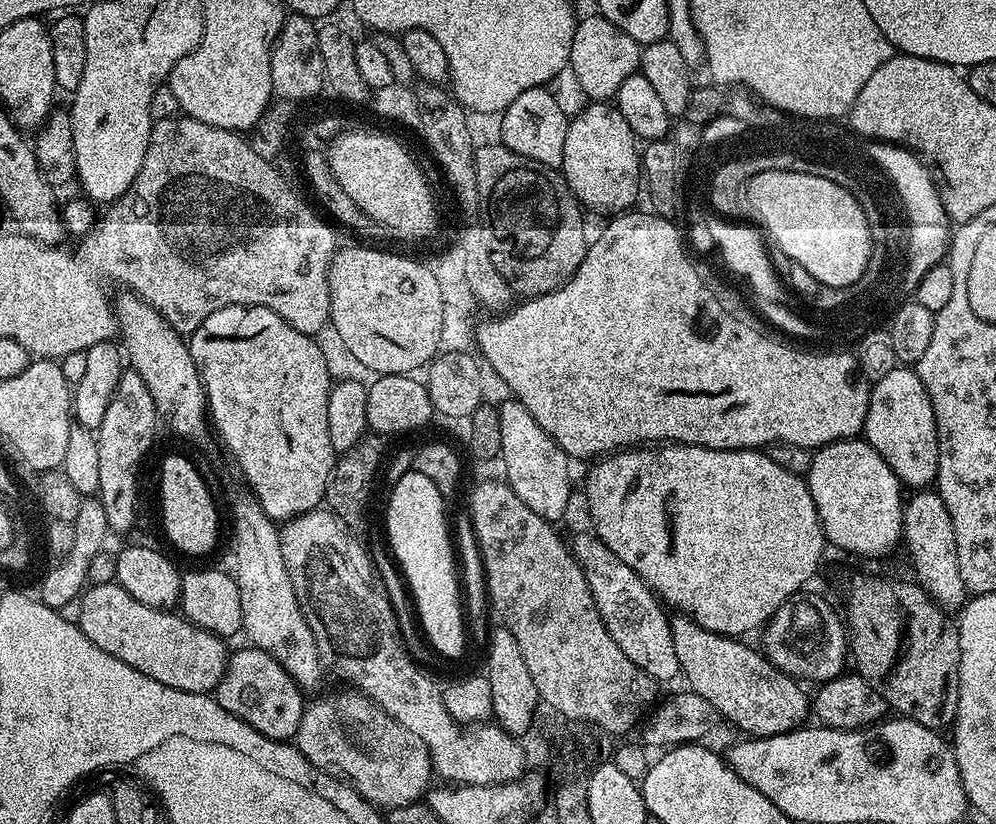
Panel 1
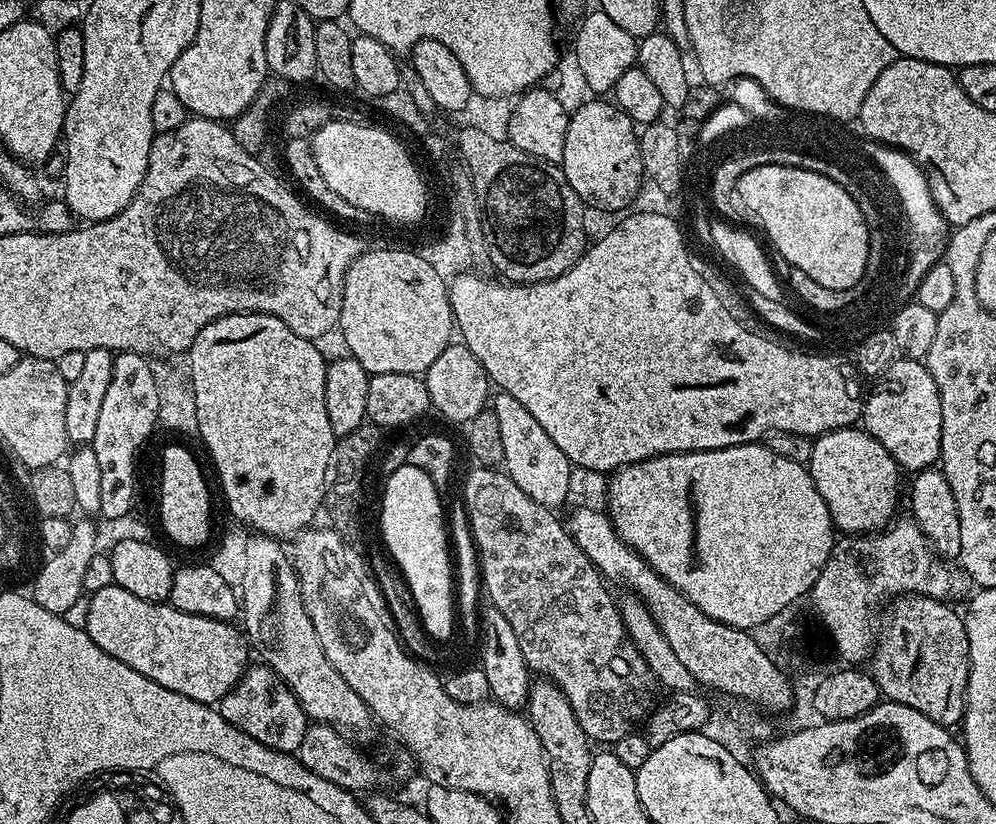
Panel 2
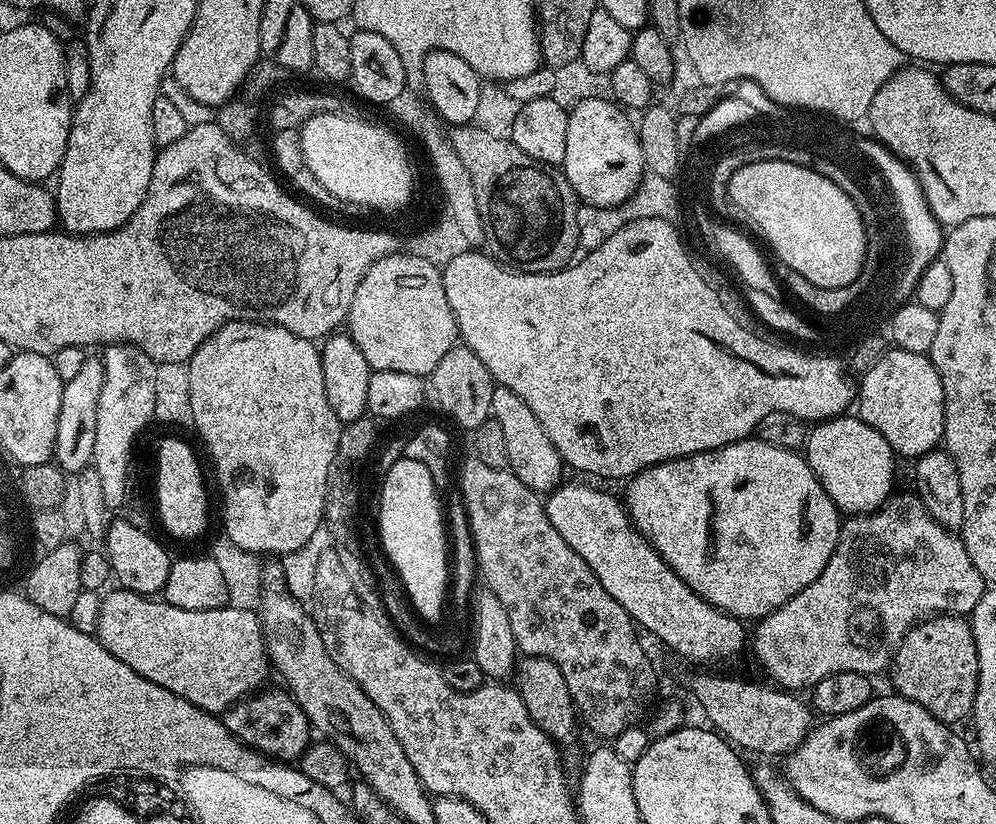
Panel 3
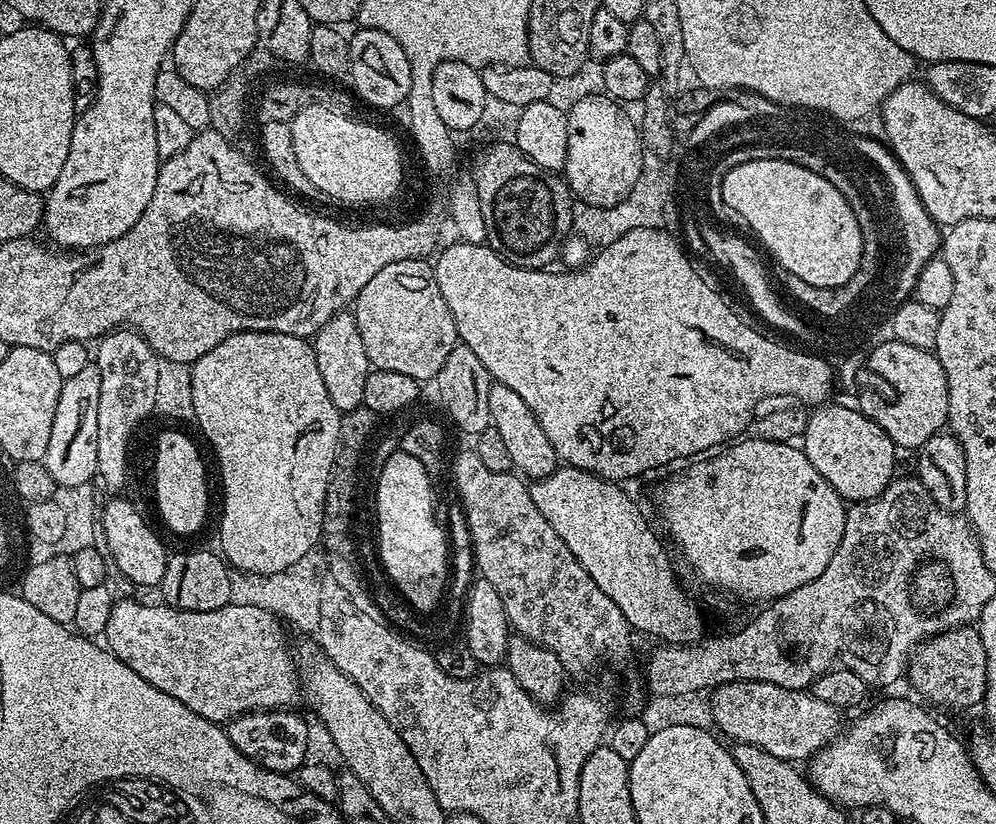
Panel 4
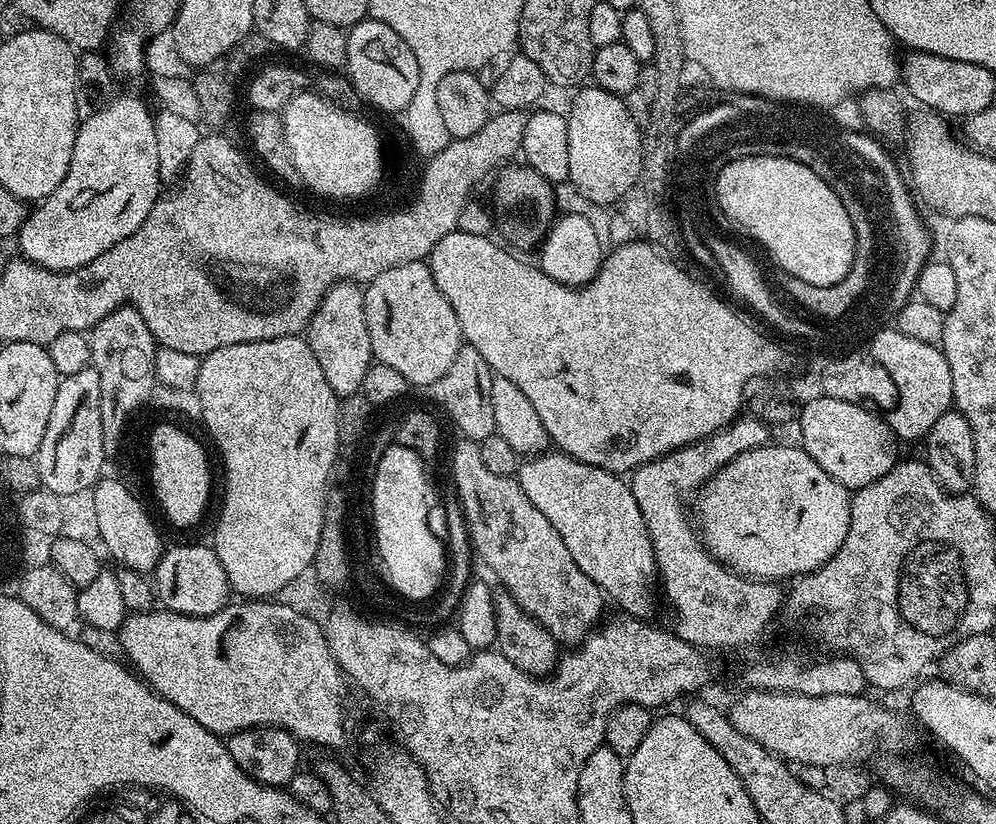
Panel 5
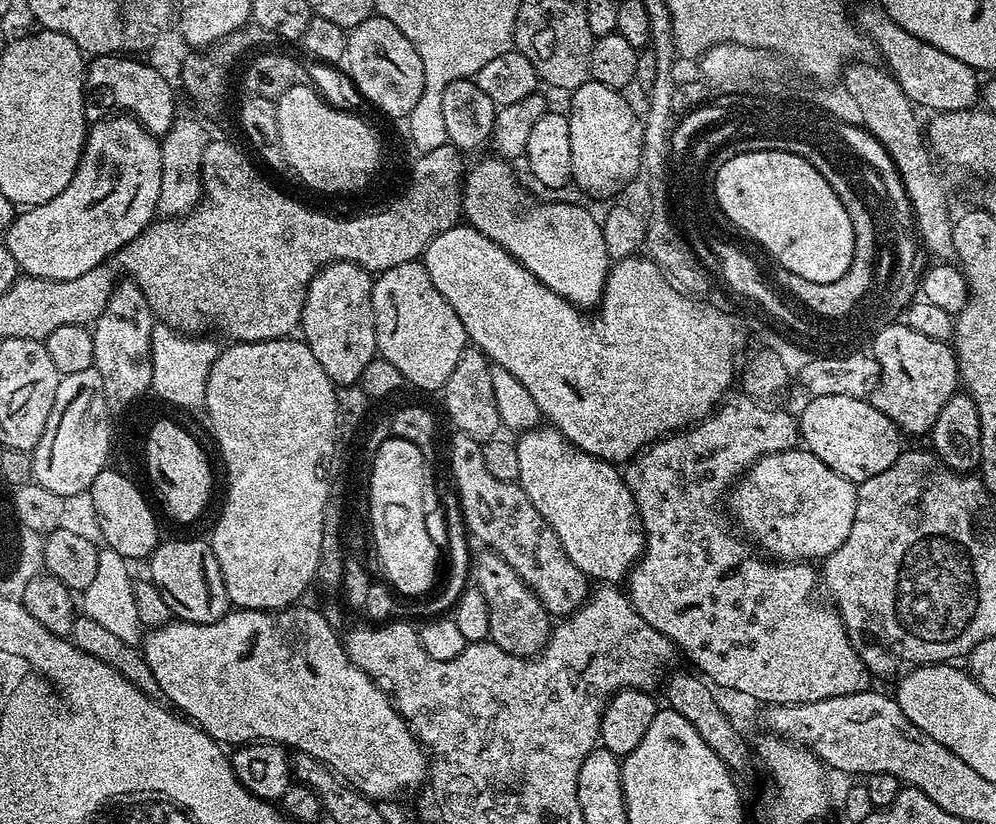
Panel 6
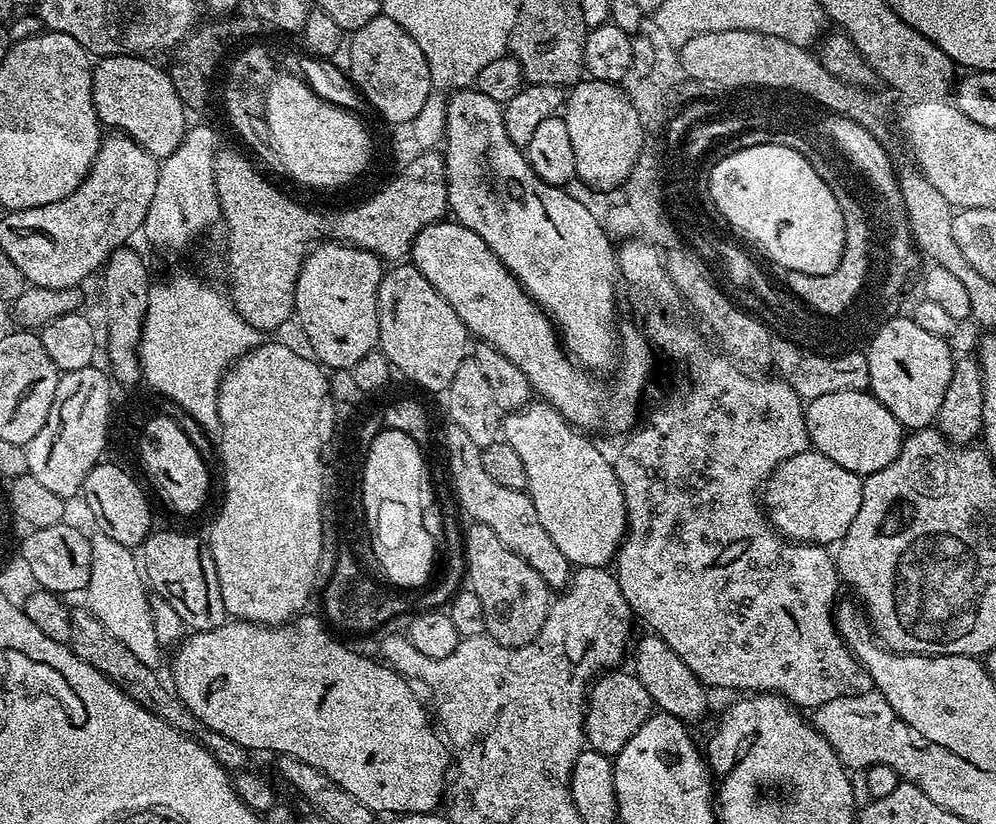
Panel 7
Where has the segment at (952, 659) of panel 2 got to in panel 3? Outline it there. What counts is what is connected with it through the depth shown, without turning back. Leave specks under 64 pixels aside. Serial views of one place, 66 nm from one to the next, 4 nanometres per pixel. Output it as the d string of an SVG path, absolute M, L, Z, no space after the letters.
M937 614L921 620L905 634L896 648L890 665L891 672L892 684L896 687L893 689L899 695L910 698L910 702L918 702L918 706L930 710L934 718L949 726L956 726L959 720L967 721L971 717L978 690L978 646L974 642L971 623L963 616L951 614Z

